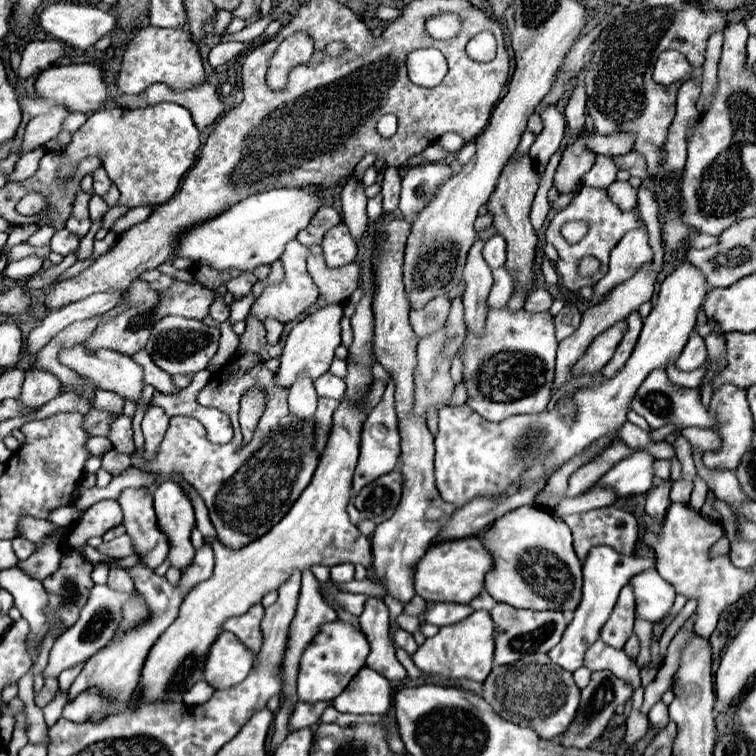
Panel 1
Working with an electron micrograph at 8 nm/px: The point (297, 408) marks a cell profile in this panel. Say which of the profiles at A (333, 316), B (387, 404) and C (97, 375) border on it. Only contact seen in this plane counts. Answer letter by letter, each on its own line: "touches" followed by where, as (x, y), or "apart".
A: touches (301, 374)
B: apart
C: apart

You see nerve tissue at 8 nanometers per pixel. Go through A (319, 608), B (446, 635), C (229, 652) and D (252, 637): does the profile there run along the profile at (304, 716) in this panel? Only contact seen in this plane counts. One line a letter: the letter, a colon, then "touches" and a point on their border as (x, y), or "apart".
A: touches (295, 707)
B: apart
C: apart
D: apart

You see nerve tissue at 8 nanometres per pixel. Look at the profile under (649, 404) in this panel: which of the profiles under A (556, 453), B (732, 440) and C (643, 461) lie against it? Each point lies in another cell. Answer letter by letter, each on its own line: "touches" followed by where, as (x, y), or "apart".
A: touches (642, 382)
B: touches (715, 416)
C: apart

